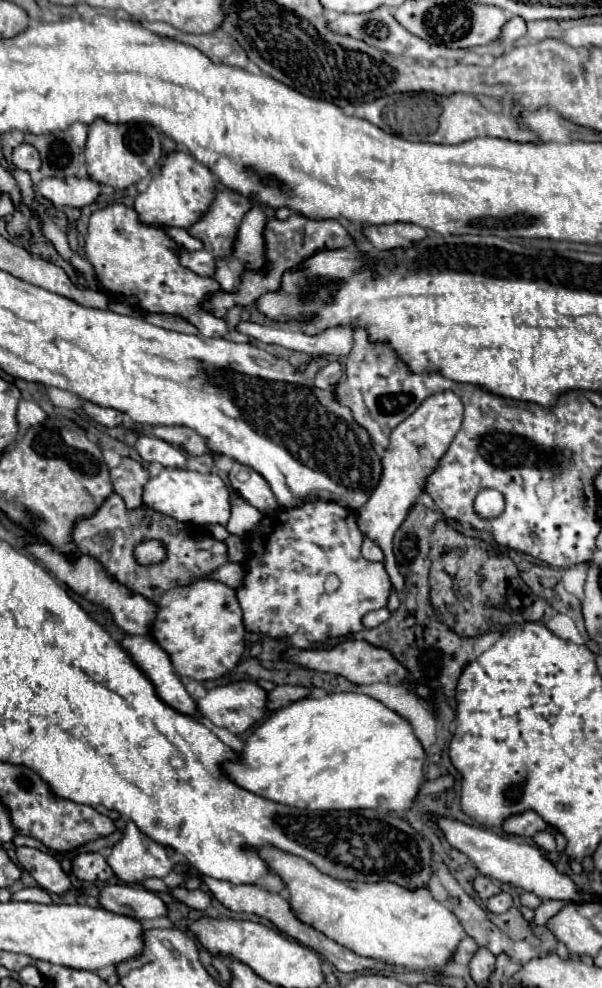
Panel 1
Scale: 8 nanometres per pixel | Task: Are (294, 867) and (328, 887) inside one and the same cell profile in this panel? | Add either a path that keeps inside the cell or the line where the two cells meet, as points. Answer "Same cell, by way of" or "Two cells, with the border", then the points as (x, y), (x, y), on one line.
Same cell, by way of (310, 874)

